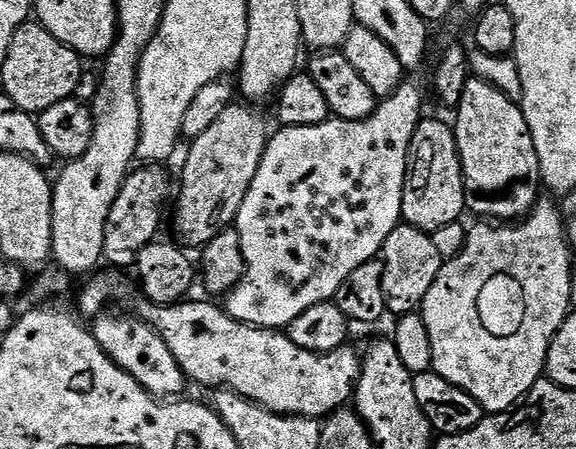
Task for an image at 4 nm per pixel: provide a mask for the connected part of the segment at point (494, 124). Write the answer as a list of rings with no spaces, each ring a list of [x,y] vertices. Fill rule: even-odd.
[[[469,76],[466,91],[462,91],[460,104],[455,106],[454,132],[456,146],[464,176],[464,204],[467,212],[477,213],[477,218],[491,219],[496,223],[512,223],[528,216],[542,197],[542,178],[538,151],[534,151],[534,139],[526,123],[526,115],[519,104],[511,101],[498,87],[486,83],[480,77]]]

